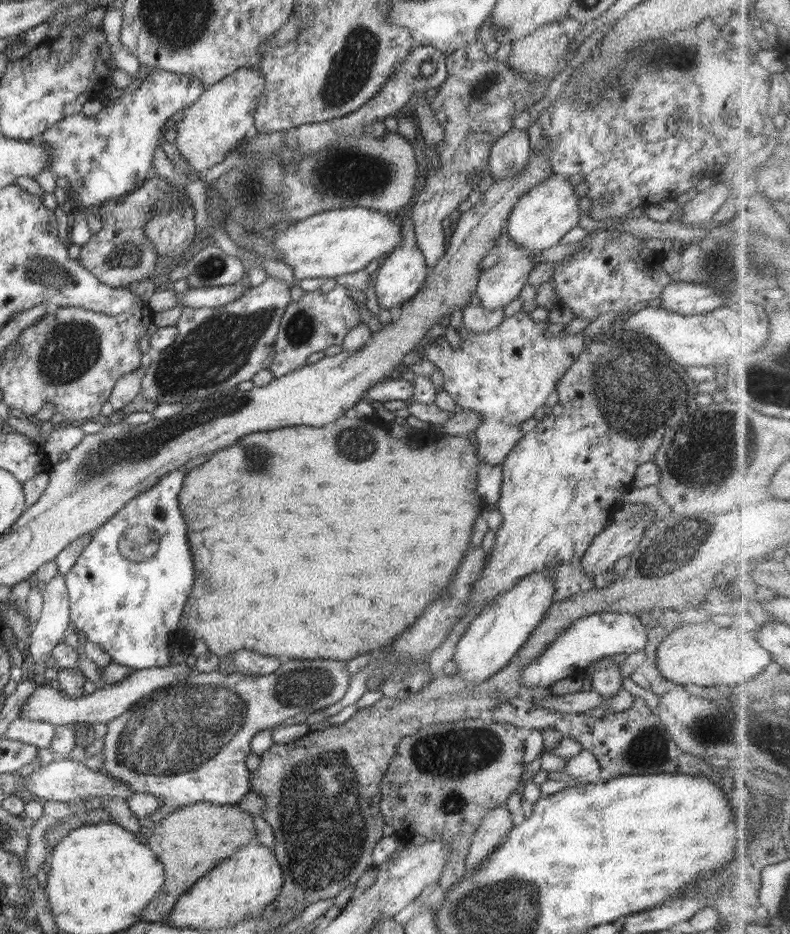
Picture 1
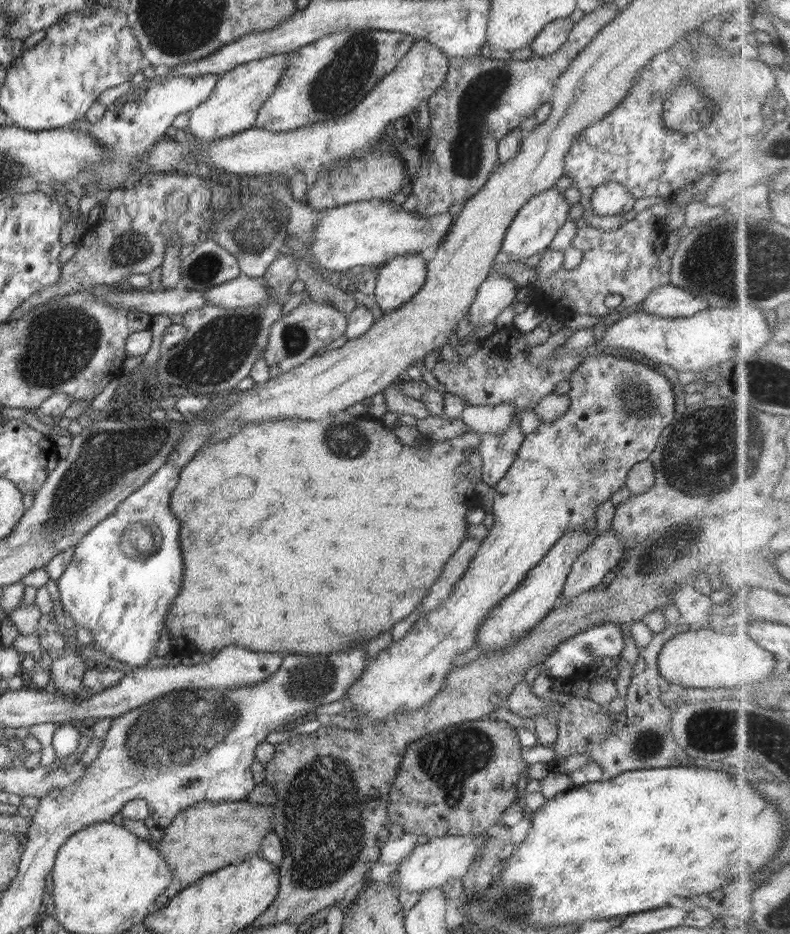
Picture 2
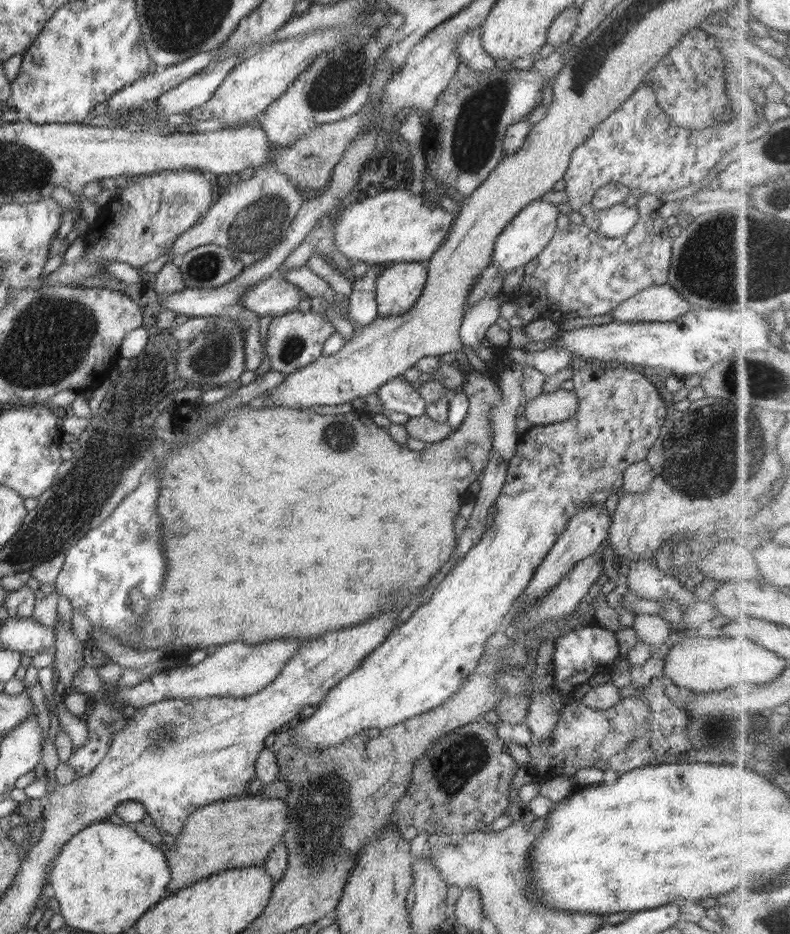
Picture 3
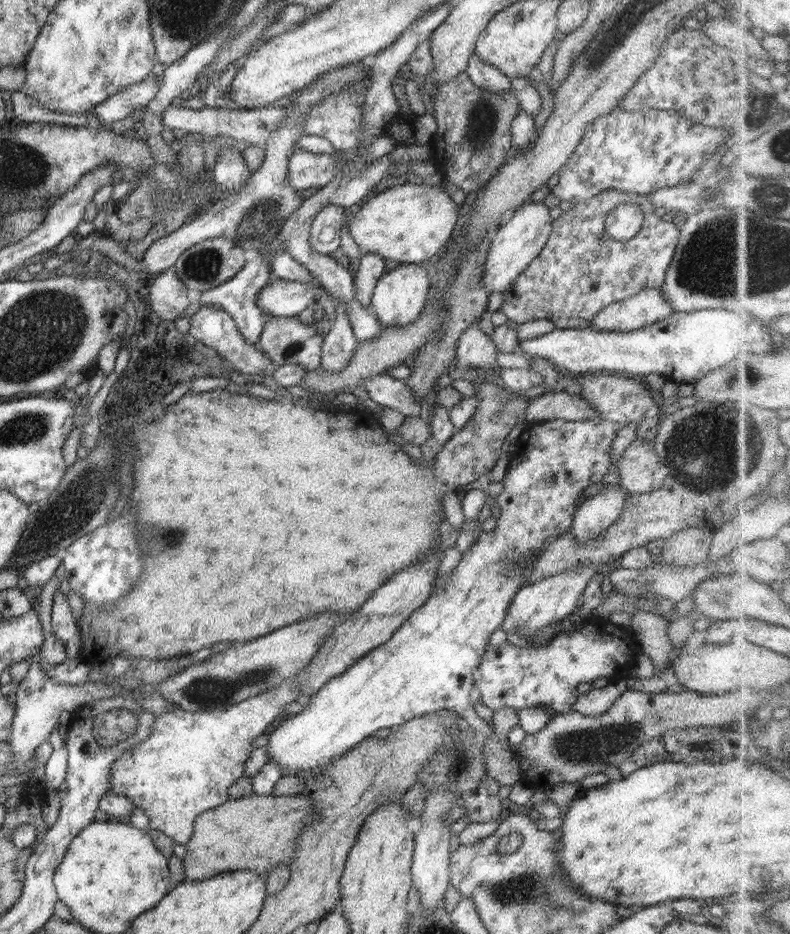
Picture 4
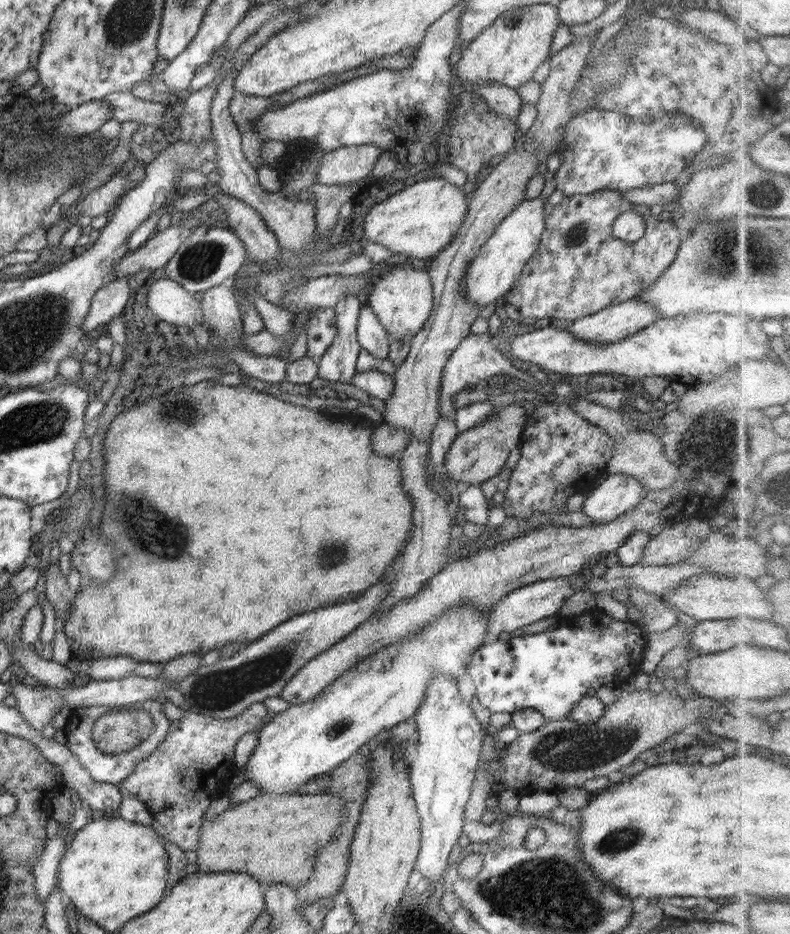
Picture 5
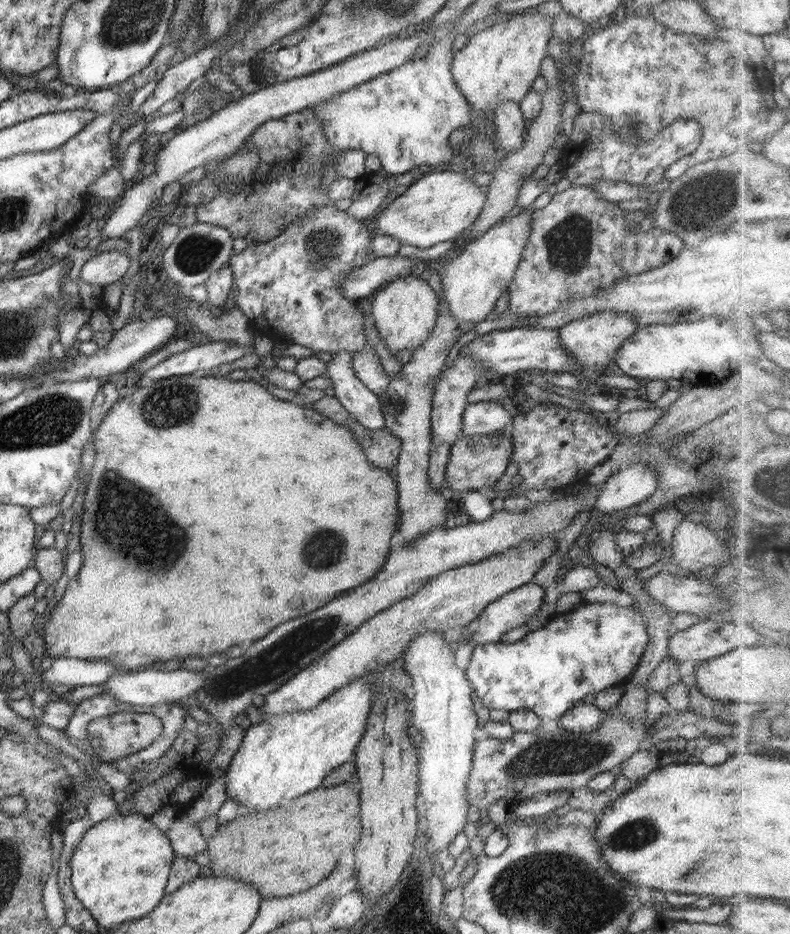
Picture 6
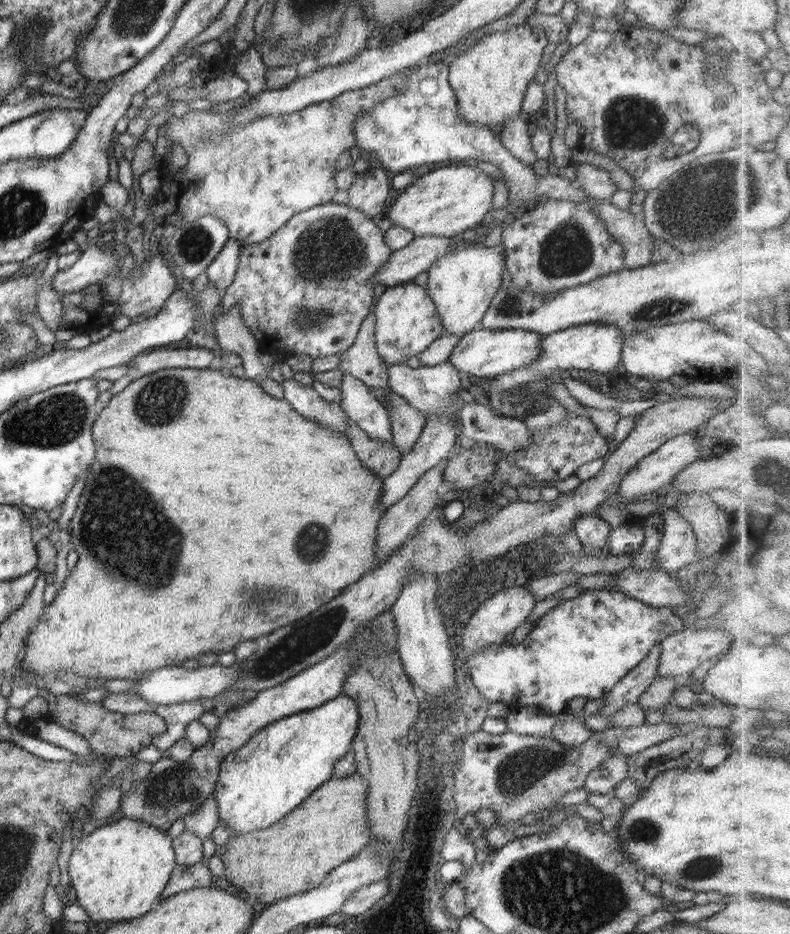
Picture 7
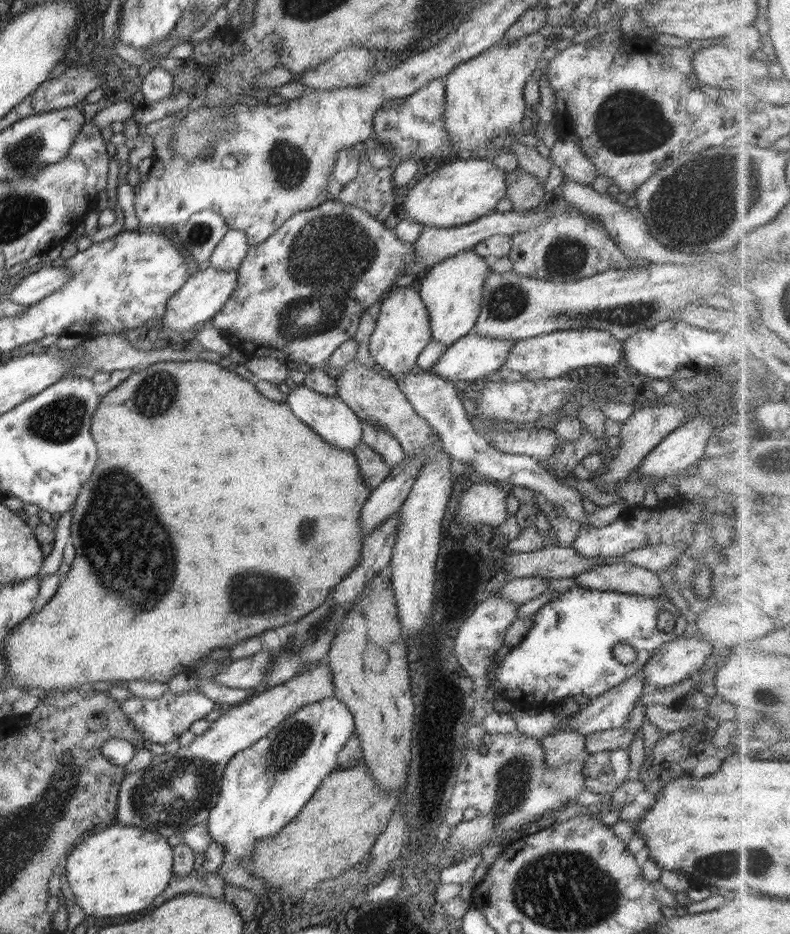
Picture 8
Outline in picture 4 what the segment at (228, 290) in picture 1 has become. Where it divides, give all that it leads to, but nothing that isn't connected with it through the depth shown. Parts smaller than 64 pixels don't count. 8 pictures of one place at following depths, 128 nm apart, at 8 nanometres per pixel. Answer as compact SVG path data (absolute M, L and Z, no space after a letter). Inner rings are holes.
M278 279L270 282L259 292L256 306L264 315L294 317L306 308L324 311L324 315L334 325L336 306L332 304L329 292L318 283L292 282Z

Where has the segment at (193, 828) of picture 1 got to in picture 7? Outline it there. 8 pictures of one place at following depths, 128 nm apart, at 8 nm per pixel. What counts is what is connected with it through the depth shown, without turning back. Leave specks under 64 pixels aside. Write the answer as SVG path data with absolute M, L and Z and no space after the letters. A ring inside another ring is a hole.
M356 772L346 778L332 777L324 782L302 806L288 814L288 818L268 828L250 834L234 834L220 852L226 871L223 880L235 884L240 892L247 892L262 903L274 903L318 886L336 866L354 858L371 843L371 828L367 819L367 791L364 779Z

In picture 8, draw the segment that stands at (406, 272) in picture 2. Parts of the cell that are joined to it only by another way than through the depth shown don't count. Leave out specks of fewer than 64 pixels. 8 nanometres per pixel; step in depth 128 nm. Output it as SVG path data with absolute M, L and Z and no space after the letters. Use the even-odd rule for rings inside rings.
M417 285L392 287L380 302L375 329L369 338L370 356L395 380L411 372L418 355L433 341L428 309L424 306Z

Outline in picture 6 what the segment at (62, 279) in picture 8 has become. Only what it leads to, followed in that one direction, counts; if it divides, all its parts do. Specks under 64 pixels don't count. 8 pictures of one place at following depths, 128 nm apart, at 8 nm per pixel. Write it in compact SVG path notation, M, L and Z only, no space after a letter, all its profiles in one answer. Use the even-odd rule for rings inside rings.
M112 250L96 253L82 266L79 278L88 285L98 284L104 287L106 284L120 280L129 266L130 257L126 251Z

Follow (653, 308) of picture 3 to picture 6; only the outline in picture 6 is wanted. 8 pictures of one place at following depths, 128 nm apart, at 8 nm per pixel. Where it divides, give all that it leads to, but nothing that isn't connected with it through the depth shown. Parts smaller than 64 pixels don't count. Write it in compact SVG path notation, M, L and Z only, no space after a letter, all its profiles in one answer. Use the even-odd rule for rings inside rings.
M613 311L597 313L570 322L558 329L559 341L565 351L585 368L593 368L602 372L617 355L620 345L639 327L634 317L616 315Z

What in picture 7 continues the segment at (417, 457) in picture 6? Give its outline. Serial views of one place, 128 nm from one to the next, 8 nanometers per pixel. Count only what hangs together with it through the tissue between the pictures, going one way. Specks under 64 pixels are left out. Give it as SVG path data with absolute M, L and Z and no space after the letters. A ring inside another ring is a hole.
M392 390L385 396L382 404L389 412L393 442L398 451L402 454L410 452L428 418Z

